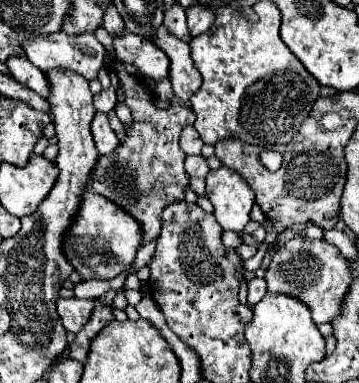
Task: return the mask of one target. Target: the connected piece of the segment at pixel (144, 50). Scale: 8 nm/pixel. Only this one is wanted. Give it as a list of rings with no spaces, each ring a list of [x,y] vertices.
[[[123,30],[123,34],[113,36],[113,48],[121,62],[135,64],[147,78],[159,82],[169,76],[169,62],[165,54],[151,40]]]

